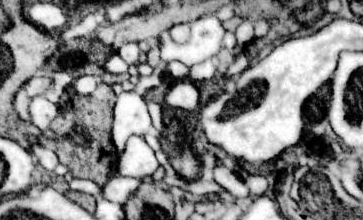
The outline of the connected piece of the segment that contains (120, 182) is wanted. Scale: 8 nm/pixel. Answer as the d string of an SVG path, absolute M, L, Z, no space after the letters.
M117 174L103 186L103 198L125 204L127 198L131 198L131 194L139 188L139 184L141 184L141 180L137 180L137 178L127 178L127 176Z

